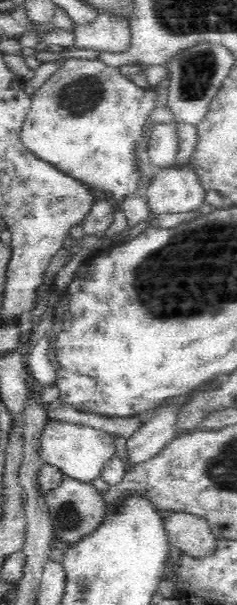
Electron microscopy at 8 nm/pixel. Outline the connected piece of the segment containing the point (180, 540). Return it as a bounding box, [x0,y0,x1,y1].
[165,511,219,558]

